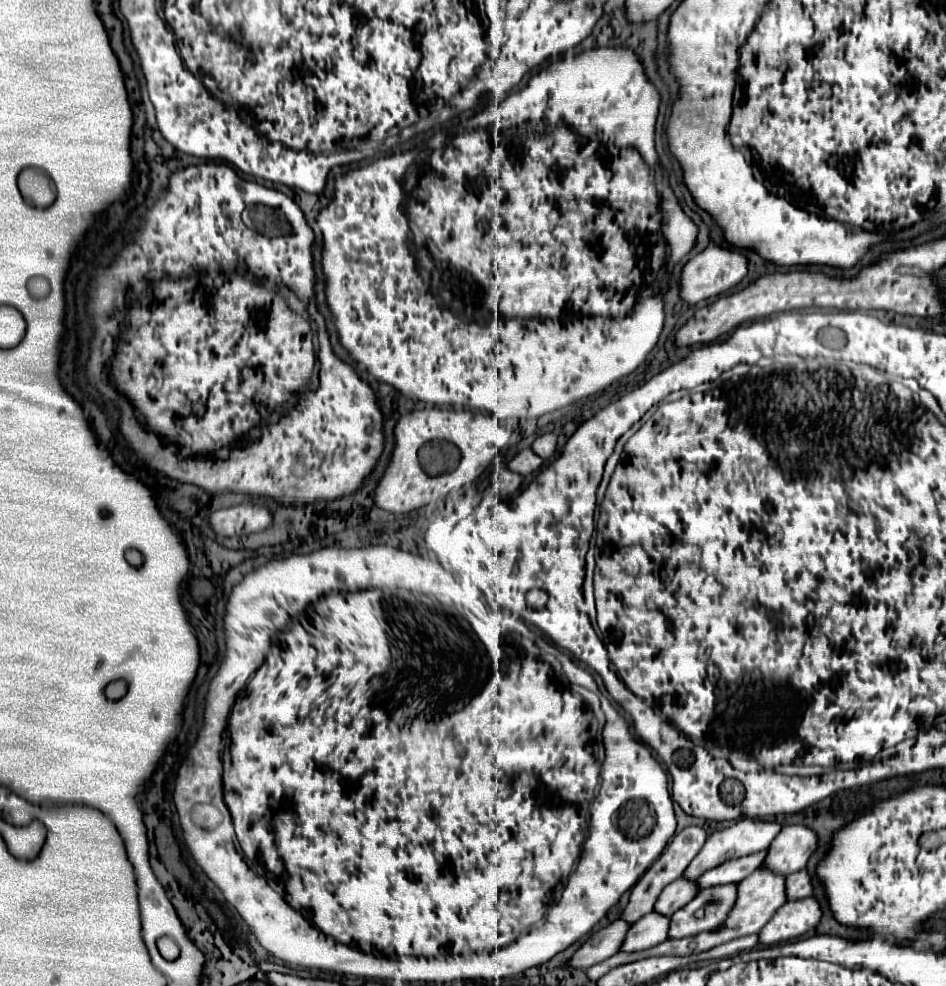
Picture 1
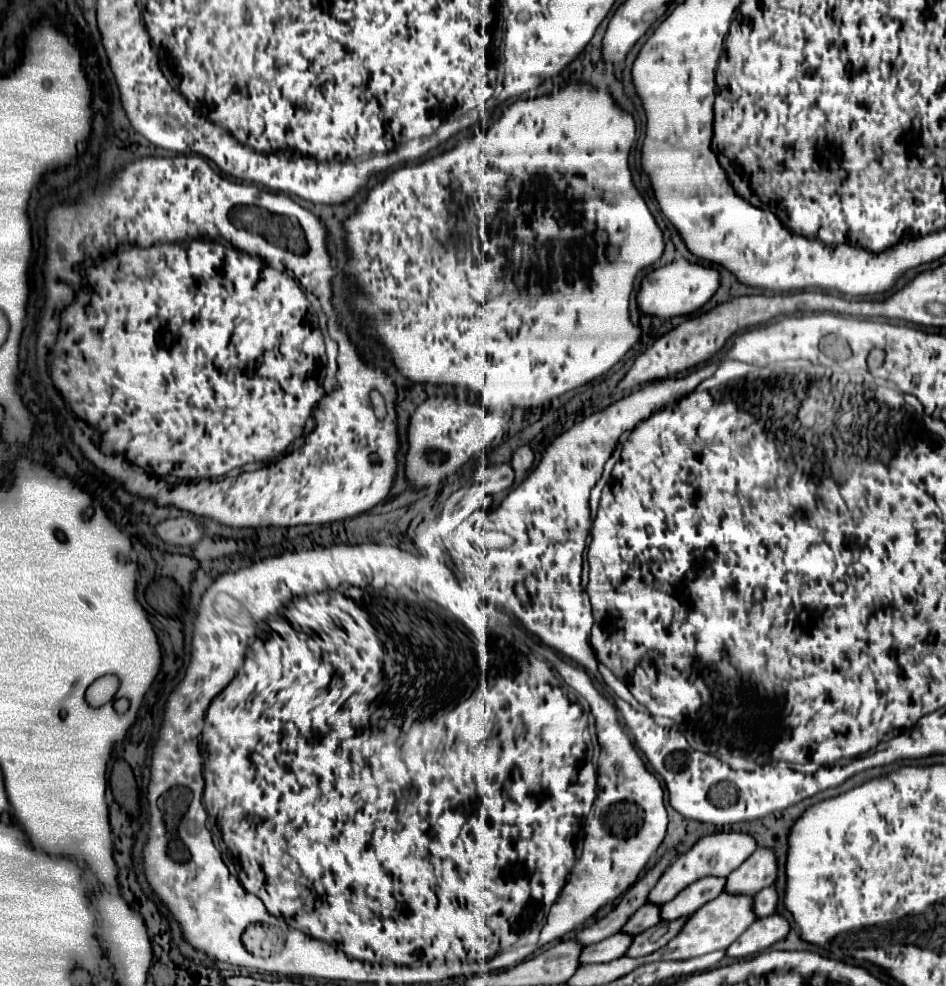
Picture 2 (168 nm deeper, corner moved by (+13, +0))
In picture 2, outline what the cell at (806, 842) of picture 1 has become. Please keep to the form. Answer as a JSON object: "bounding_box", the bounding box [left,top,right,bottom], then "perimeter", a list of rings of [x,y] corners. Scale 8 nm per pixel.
{"bounding_box":[724,848,776,896],"perimeter":[[[758,848],[740,868],[736,868],[728,878],[724,892],[726,894],[744,894],[754,896],[762,888],[768,888],[776,882],[776,856],[770,848]]]}

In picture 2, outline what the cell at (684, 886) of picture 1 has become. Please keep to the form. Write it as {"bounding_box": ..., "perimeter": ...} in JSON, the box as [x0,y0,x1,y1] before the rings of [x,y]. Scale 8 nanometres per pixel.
{"bounding_box":[622,904,660,936],"perimeter":[[[646,904],[646,906],[638,908],[638,910],[630,916],[628,924],[622,926],[622,932],[624,932],[624,934],[630,934],[630,936],[636,936],[636,934],[640,934],[640,932],[644,932],[644,930],[656,926],[658,922],[660,922],[660,906]]]}

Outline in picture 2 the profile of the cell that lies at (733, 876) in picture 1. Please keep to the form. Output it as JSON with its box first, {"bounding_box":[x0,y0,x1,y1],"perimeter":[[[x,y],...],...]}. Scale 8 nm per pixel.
{"bounding_box":[660,878,726,920],"perimeter":[[[700,878],[698,882],[684,888],[672,902],[666,902],[660,908],[662,920],[678,920],[692,916],[700,906],[714,900],[724,890],[726,878]]]}

